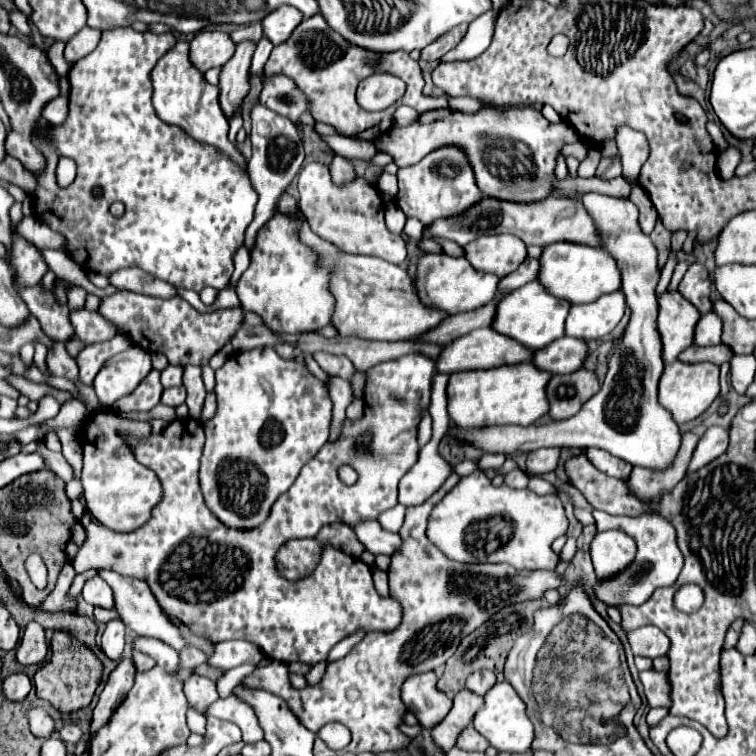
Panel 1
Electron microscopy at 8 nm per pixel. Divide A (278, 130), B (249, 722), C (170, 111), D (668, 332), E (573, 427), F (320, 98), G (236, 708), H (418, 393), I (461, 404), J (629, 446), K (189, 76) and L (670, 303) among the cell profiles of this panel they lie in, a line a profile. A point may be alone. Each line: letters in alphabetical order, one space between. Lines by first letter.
A
B G
C K
D L
E J
F
H
I

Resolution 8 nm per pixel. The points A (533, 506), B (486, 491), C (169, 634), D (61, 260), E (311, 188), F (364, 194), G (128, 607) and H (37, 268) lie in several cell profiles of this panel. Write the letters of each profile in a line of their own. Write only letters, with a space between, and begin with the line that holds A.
A B
C G
D
E F
H

